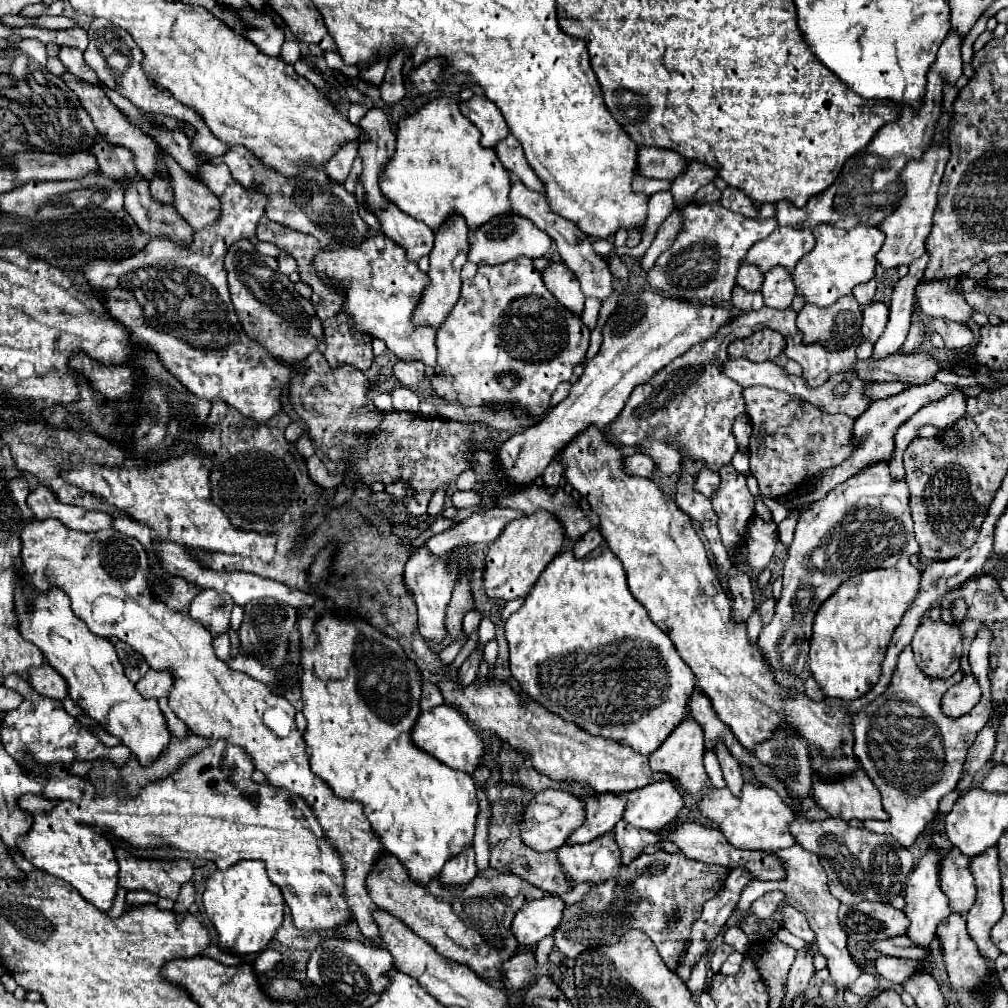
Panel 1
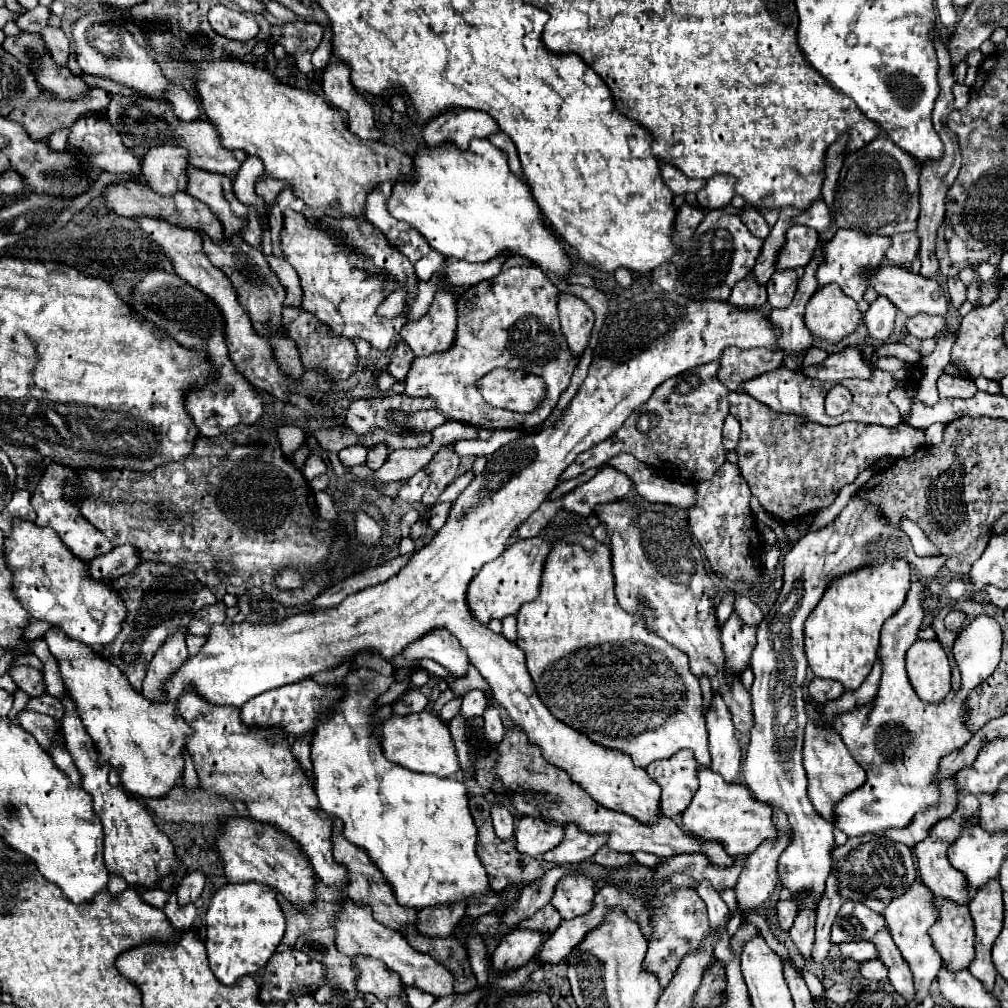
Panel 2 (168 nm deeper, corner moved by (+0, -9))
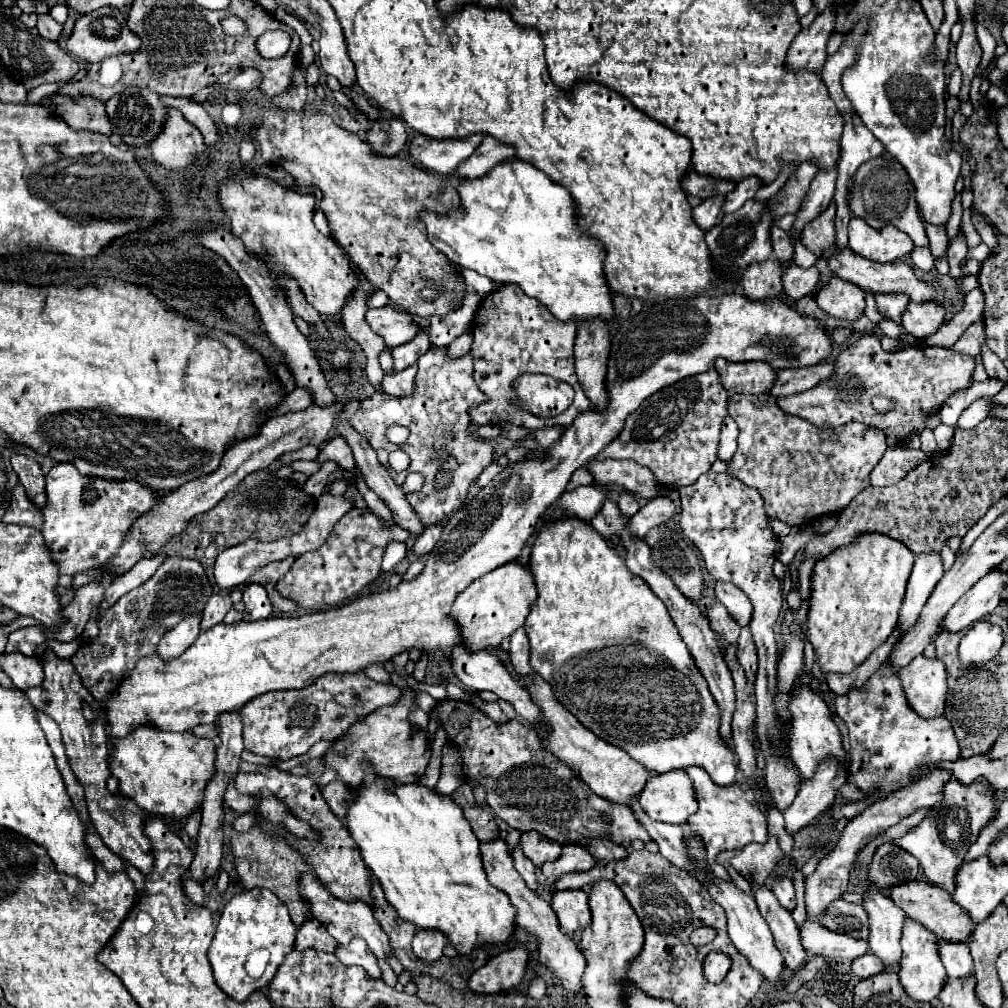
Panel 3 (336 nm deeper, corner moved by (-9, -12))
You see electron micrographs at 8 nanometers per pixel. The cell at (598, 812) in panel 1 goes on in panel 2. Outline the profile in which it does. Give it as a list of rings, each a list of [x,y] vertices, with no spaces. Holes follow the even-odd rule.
[[[573,825],[565,827],[563,841],[551,851],[553,863],[581,863],[591,859],[605,845],[605,837],[585,837],[585,833],[577,833]]]

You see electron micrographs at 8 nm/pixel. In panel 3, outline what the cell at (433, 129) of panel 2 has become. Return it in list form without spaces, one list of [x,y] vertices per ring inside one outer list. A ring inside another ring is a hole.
[[[418,134],[410,142],[410,154],[428,170],[454,174],[456,168],[474,154],[482,140],[484,136],[470,136],[470,140],[434,140]]]

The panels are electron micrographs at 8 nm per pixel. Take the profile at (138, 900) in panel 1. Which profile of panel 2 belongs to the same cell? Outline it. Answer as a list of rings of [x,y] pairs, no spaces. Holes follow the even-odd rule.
[[[149,889],[149,893],[141,893],[141,899],[147,901],[149,905],[157,907],[157,909],[163,909],[163,907],[165,907],[167,897],[169,897],[169,895],[167,895],[165,891],[161,891],[161,889]]]

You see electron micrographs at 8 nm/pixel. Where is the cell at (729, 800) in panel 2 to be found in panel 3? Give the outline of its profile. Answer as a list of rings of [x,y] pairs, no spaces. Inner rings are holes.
[[[690,766],[686,768],[698,798],[698,812],[688,818],[690,830],[702,838],[708,854],[708,862],[716,860],[716,854],[722,850],[736,850],[744,848],[750,842],[764,844],[768,840],[768,824],[764,810],[756,800],[756,790],[750,782],[736,782],[730,786],[718,786],[710,780],[706,770]]]

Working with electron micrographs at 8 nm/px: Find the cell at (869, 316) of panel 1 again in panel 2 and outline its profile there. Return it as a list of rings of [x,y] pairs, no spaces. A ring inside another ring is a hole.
[[[877,297],[865,315],[869,337],[885,341],[893,331],[895,313],[897,313],[897,307],[893,307],[893,303],[887,297]]]

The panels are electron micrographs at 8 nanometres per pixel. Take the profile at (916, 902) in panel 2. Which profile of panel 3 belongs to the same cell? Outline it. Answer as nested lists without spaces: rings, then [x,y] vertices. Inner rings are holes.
[[[906,916],[906,924],[902,930],[902,962],[900,962],[900,984],[908,992],[912,1000],[930,1002],[942,990],[942,982],[946,982],[946,970],[942,968],[942,960],[938,960],[938,938]]]

